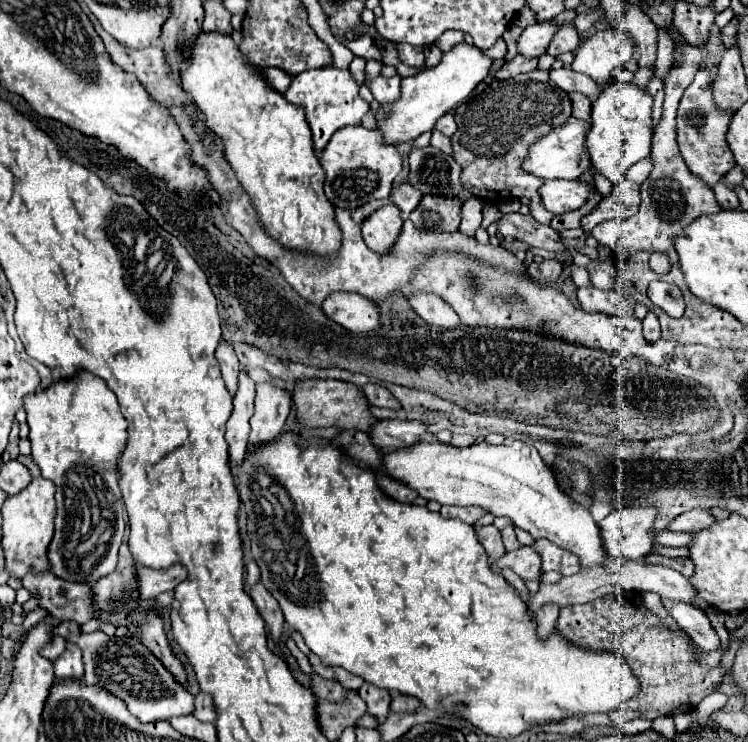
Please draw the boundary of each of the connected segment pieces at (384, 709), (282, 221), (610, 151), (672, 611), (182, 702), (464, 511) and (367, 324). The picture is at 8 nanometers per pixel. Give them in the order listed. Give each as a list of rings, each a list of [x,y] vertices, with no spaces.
[[[366,684],[358,690],[360,692],[360,698],[368,704],[368,712],[374,714],[380,722],[386,720],[386,716],[390,714],[390,692],[386,688],[378,688],[374,684]]]
[[[202,32],[188,48],[188,54],[192,62],[190,68],[182,72],[182,88],[194,98],[196,106],[206,116],[206,126],[210,126],[210,130],[222,138],[226,160],[230,162],[238,182],[250,196],[264,232],[288,250],[308,252],[322,258],[336,256],[342,234],[336,224],[334,206],[322,190],[326,176],[324,168],[318,162],[318,156],[314,154],[312,134],[304,118],[304,110],[286,102],[282,94],[272,90],[258,74],[258,68],[244,62],[238,46],[230,36],[224,36],[220,32]]]
[[[616,82],[612,86],[608,86],[592,104],[592,128],[588,132],[586,138],[586,146],[592,158],[594,168],[608,176],[612,180],[612,184],[620,184],[626,178],[626,172],[632,164],[636,164],[638,160],[646,158],[650,154],[650,142],[652,142],[652,96],[644,90],[644,88],[634,88],[634,84],[624,84],[624,82]]]
[[[662,600],[662,604],[668,610],[668,614],[678,622],[678,626],[692,636],[700,650],[714,652],[720,648],[720,638],[712,628],[708,616],[700,608],[676,600]]]
[[[60,622],[56,634],[64,636],[68,642],[82,650],[88,686],[100,684],[128,706],[128,710],[142,722],[170,720],[174,716],[188,716],[194,710],[194,696],[162,668],[162,662],[136,638],[136,636],[108,636],[104,632],[84,634],[78,622]]]
[[[442,506],[440,514],[444,518],[458,518],[458,520],[464,520],[466,524],[474,524],[476,520],[480,520],[486,514],[486,508],[478,508],[478,506]]]
[[[348,292],[330,294],[324,300],[322,308],[334,322],[338,322],[350,332],[370,332],[382,326],[378,304],[358,294]]]

